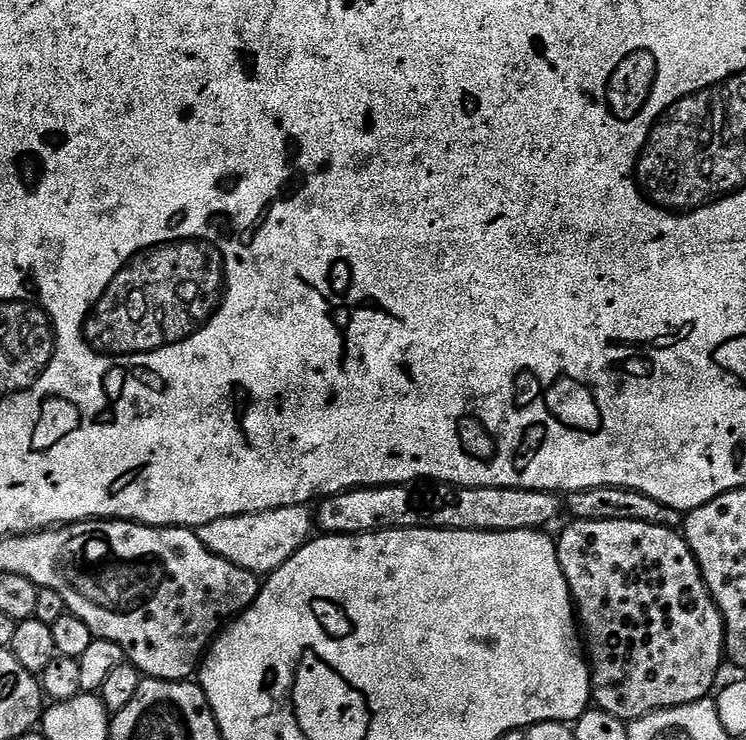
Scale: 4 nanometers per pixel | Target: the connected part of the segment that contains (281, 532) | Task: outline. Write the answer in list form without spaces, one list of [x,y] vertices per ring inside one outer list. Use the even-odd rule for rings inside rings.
[[[295,504],[289,508],[275,508],[269,512],[255,512],[245,516],[227,516],[206,522],[195,529],[197,538],[213,556],[222,558],[247,572],[271,574],[279,570],[303,544],[314,536],[314,512],[311,507]]]

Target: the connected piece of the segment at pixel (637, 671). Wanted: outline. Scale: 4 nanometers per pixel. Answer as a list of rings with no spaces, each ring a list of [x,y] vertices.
[[[573,519],[571,523],[572,525],[561,536],[558,536],[556,549],[562,566],[562,574],[566,574],[568,589],[572,592],[572,602],[578,613],[578,624],[582,629],[583,639],[586,641],[586,656],[590,661],[592,698],[595,707],[614,714],[619,720],[631,722],[643,716],[649,716],[651,712],[660,712],[663,708],[677,708],[695,700],[705,699],[717,687],[716,675],[720,672],[720,663],[725,663],[726,660],[724,619],[714,598],[708,592],[698,562],[694,558],[690,546],[684,541],[683,535],[670,528],[633,520],[590,522],[589,520]]]

